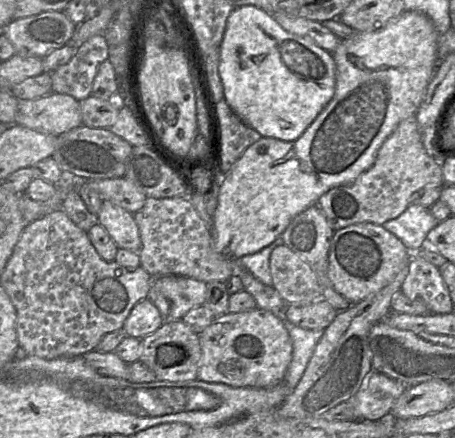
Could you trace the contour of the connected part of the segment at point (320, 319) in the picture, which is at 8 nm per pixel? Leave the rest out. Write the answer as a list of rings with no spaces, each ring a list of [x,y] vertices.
[[[325,299],[304,306],[289,304],[285,309],[285,316],[291,323],[307,330],[325,331],[337,313]]]

